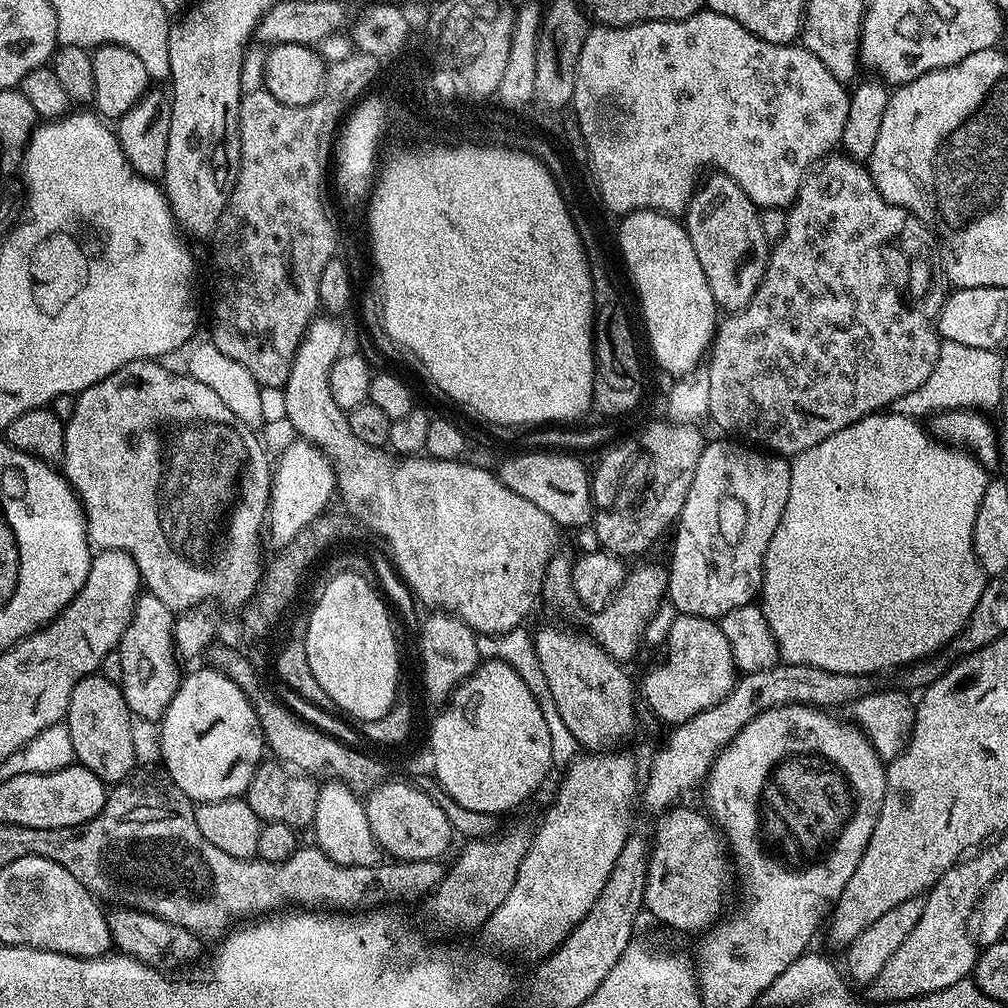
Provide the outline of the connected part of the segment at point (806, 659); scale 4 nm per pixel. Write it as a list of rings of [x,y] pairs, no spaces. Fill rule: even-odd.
[[[881,410],[871,416],[863,416],[858,422],[818,442],[818,446],[810,446],[810,450],[791,457],[790,498],[786,498],[782,522],[778,522],[778,530],[774,530],[774,538],[770,538],[770,546],[764,555],[764,581],[758,597],[783,663],[818,666],[818,670],[830,670],[834,674],[875,677],[876,672],[888,672],[891,668],[900,670],[918,660],[937,655],[943,644],[944,647],[951,645],[966,626],[970,614],[974,614],[974,606],[978,606],[978,598],[982,598],[986,583],[985,572],[975,557],[974,522],[990,479],[989,469],[971,452],[957,450],[947,443],[930,438],[922,424],[919,419],[899,416],[891,410]]]

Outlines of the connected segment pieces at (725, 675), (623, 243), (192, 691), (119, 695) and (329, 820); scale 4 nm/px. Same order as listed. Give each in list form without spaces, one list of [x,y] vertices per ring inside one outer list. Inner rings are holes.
[[[681,615],[675,619],[668,628],[664,657],[644,676],[644,700],[649,710],[668,726],[686,722],[722,702],[738,679],[734,650],[730,650],[730,642],[715,619]]]
[[[639,208],[621,220],[624,221],[620,224],[620,252],[640,295],[644,328],[652,347],[651,359],[672,378],[687,377],[709,355],[718,327],[718,305],[714,294],[710,294],[710,282],[706,282],[702,262],[694,254],[694,242],[690,242],[687,227],[667,212]]]
[[[211,666],[200,668],[197,672],[190,673],[189,676],[187,673],[187,675],[181,679],[180,689],[177,690],[174,698],[170,702],[170,706],[164,712],[162,719],[159,721],[158,727],[160,727],[160,756],[164,759],[164,761],[162,761],[162,767],[165,772],[170,774],[170,778],[178,786],[178,790],[182,790],[182,794],[189,796],[193,802],[205,804],[206,802],[235,800],[243,797],[245,793],[247,793],[250,782],[254,778],[256,767],[261,764],[266,756],[264,731],[260,728],[258,714],[256,713],[256,708],[252,705],[251,699],[235,682],[233,682],[231,678],[229,678],[229,676]]]
[[[102,674],[82,678],[70,694],[66,723],[76,760],[83,768],[98,774],[108,786],[127,781],[137,767],[136,736],[132,733],[134,717],[119,684],[110,682]]]
[[[328,782],[323,785],[318,794],[318,810],[314,814],[312,819],[311,827],[316,828],[316,840],[314,840],[315,847],[321,848],[324,853],[338,864],[378,864],[382,860],[382,849],[379,842],[374,838],[374,834],[370,830],[370,818],[366,818],[366,810],[364,809],[365,801],[361,799],[357,793],[353,792],[352,789],[347,788],[343,782]]]

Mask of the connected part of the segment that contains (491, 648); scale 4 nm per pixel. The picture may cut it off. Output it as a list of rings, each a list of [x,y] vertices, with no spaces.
[[[521,626],[502,635],[478,634],[476,645],[483,661],[500,660],[506,662],[522,678],[522,682],[529,687],[530,694],[533,695],[538,707],[540,707],[542,718],[545,719],[546,728],[549,731],[550,756],[553,767],[558,770],[566,770],[579,756],[581,747],[577,739],[574,738],[574,734],[567,729],[566,722],[563,721],[562,714],[559,713],[558,706],[555,705],[555,699],[551,696],[546,674],[543,673],[542,664],[537,656],[535,639],[531,631],[528,632],[526,629],[527,627]]]

